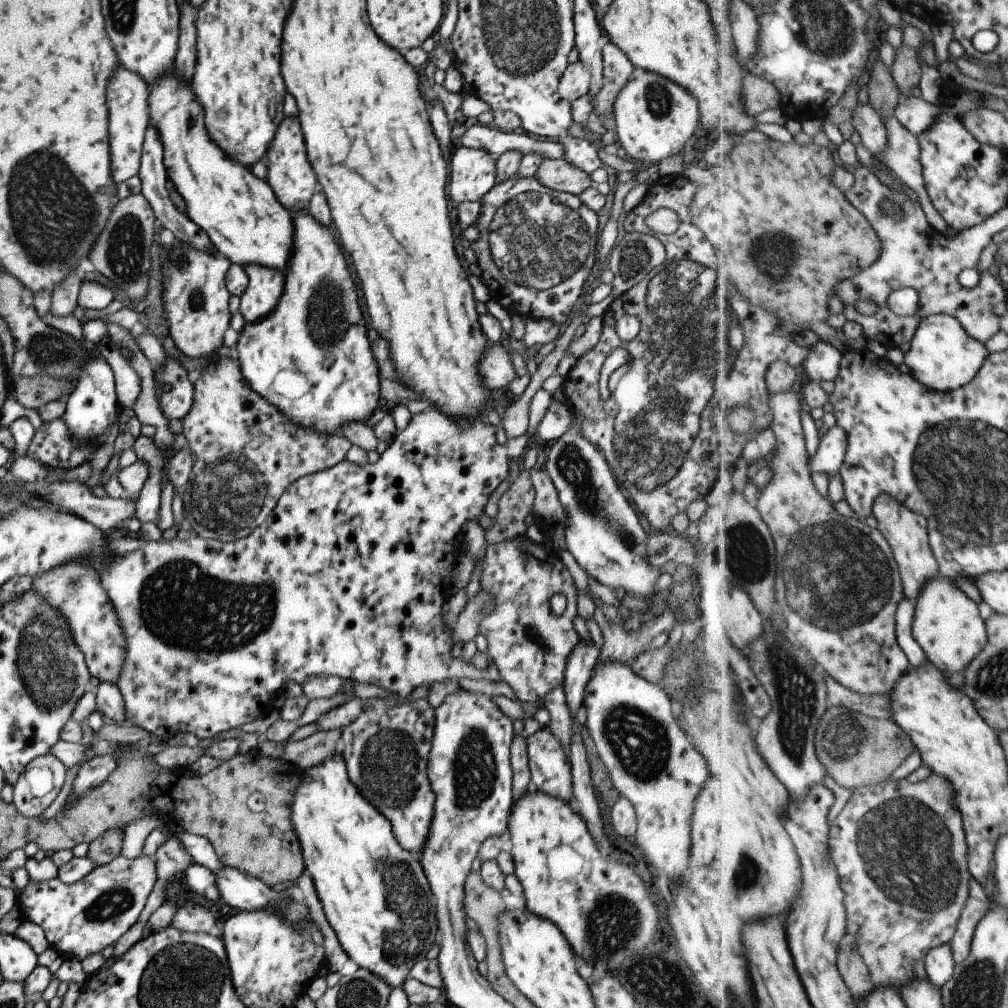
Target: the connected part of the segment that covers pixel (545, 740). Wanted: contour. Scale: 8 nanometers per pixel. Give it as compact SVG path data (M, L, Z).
M548 726L527 736L526 742L532 788L571 802L573 774L562 744Z

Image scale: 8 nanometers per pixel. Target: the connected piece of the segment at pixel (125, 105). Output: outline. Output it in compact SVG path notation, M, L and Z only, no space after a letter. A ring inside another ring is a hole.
M118 64L114 76L108 80L108 86L106 86L106 106L109 108L110 170L112 170L114 184L126 182L128 178L136 176L140 170L142 146L150 121L147 100L146 82L136 72L130 72L122 64Z

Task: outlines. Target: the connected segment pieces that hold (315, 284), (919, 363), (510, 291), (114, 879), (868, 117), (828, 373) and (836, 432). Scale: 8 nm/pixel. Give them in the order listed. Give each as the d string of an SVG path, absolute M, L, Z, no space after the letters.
M308 209L292 214L292 222L294 248L283 275L282 298L270 314L243 326L236 344L237 362L250 388L274 404L290 422L322 434L335 434L344 424L366 422L374 414L380 400L379 366L366 336L368 330L358 306L354 280L336 240L328 228L310 216Z
M938 314L922 320L904 362L911 369L911 374L924 386L942 392L954 392L968 385L980 374L990 354L990 348L978 338L970 336L959 318Z
M517 175L504 180L504 182L496 183L492 189L490 189L485 196L482 196L480 202L480 216L478 216L477 222L474 226L480 232L480 237L475 242L470 242L470 248L474 250L477 258L477 265L480 270L480 276L482 282L488 288L490 294L490 300L498 302L508 313L517 314L523 317L525 320L552 320L554 324L561 326L570 318L574 305L578 302L578 298L582 297L582 292L585 292L584 282L588 280L590 272L594 262L597 260L596 255L596 242L598 236L598 215L580 200L578 195L570 193L561 193L560 191L551 191L547 189L541 189L538 180L535 176L532 178L518 178Z
M121 855L112 862L96 867L82 880L72 884L64 884L56 877L44 882L30 882L17 895L18 906L21 908L24 919L44 929L50 947L65 958L84 960L90 954L102 952L106 946L114 944L125 934L144 910L146 898L156 884L156 860L152 856L142 856L135 859L124 858Z
M860 104L853 113L853 126L857 137L863 144L876 154L884 154L890 142L889 130L882 114L872 104Z
M820 339L811 347L804 367L810 378L816 382L836 381L836 378L840 376L844 357L844 351L838 350L830 342Z
M839 424L824 435L820 452L810 457L810 468L815 471L826 472L831 477L838 475L850 448L848 432Z

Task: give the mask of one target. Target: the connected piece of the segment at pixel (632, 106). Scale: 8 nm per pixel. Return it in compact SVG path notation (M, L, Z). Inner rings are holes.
M635 69L632 78L628 78L628 82L622 86L622 90L619 90L618 96L614 100L611 124L616 130L617 145L624 149L630 158L655 165L670 156L680 154L686 146L702 144L699 120L698 102L686 88L682 88L680 84L676 84L660 74Z

